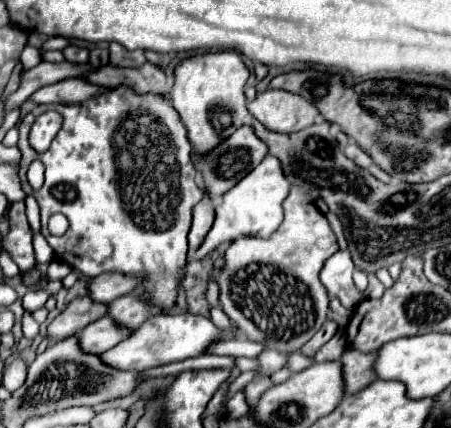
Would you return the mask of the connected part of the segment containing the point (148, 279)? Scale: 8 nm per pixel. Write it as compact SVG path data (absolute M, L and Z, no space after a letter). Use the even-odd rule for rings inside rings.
M119 85L83 103L39 105L31 113L23 115L17 129L17 147L23 153L19 169L21 185L23 191L27 195L33 195L39 203L41 233L51 245L55 257L71 265L83 277L97 277L99 273L123 273L127 277L141 277L141 289L145 301L151 307L159 307L161 311L169 311L171 307L175 307L179 283L185 277L187 267L187 229L191 225L191 209L203 199L205 191L195 183L197 171L191 161L191 143L187 139L179 113L171 105L169 95L141 95L131 87ZM49 109L63 115L63 127L45 153L35 153L27 143L29 123L39 113L45 113ZM35 159L45 165L45 183L37 191L31 189L25 177L29 165ZM55 213L63 213L69 221L69 229L61 237L51 235L47 229L47 221Z

